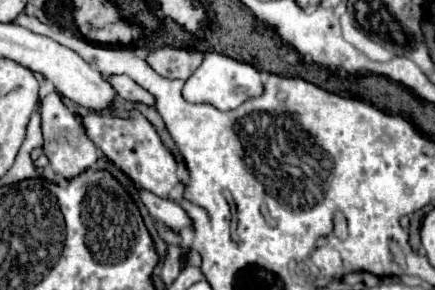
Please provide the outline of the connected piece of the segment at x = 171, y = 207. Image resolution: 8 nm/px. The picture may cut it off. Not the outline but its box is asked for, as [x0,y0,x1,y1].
[134,185,192,231]

